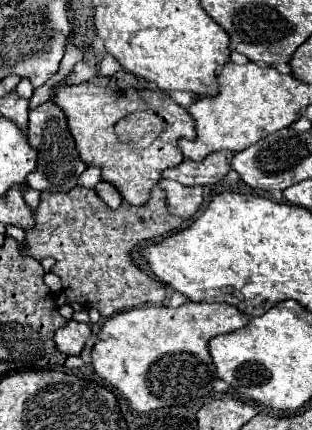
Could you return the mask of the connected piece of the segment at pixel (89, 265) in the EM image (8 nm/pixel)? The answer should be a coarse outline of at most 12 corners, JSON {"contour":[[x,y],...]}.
{"contour":[[154,187],[42,193],[20,253],[102,317],[166,299],[130,251],[182,229]]}

